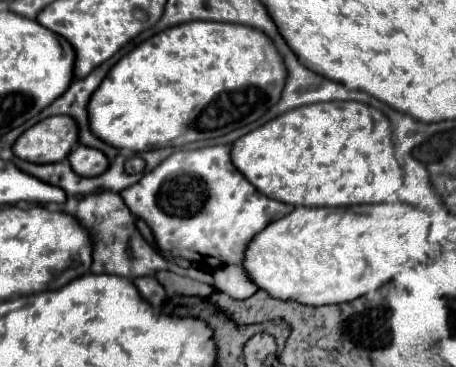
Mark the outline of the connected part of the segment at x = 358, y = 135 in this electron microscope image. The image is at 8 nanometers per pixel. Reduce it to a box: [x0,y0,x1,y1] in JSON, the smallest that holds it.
[232,101,404,207]

